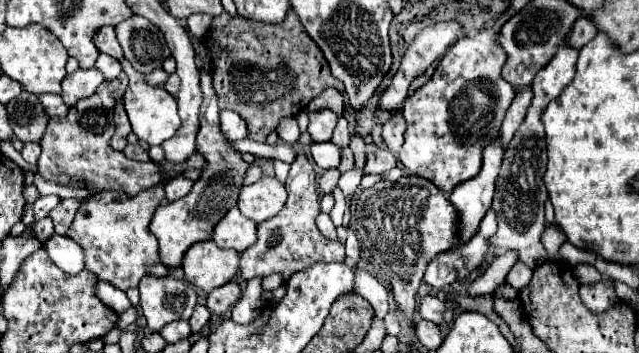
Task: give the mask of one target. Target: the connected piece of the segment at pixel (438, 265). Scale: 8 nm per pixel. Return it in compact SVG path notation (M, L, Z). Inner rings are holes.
M489 209L475 237L463 247L437 255L429 263L423 281L435 289L443 289L445 285L467 279L469 273L475 271L483 263L485 253L489 249L489 237L493 237L495 231L497 231L497 221L493 215L493 209Z

